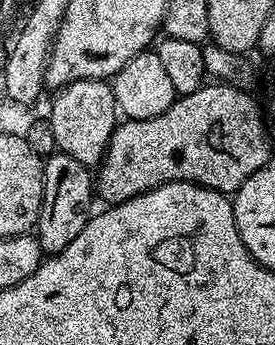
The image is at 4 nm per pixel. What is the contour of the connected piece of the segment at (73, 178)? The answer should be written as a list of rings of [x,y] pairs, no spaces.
[[[54,153],[44,160],[43,205],[37,218],[35,234],[42,252],[46,256],[57,255],[89,224],[94,210],[95,179],[90,168],[85,167],[75,157]]]

